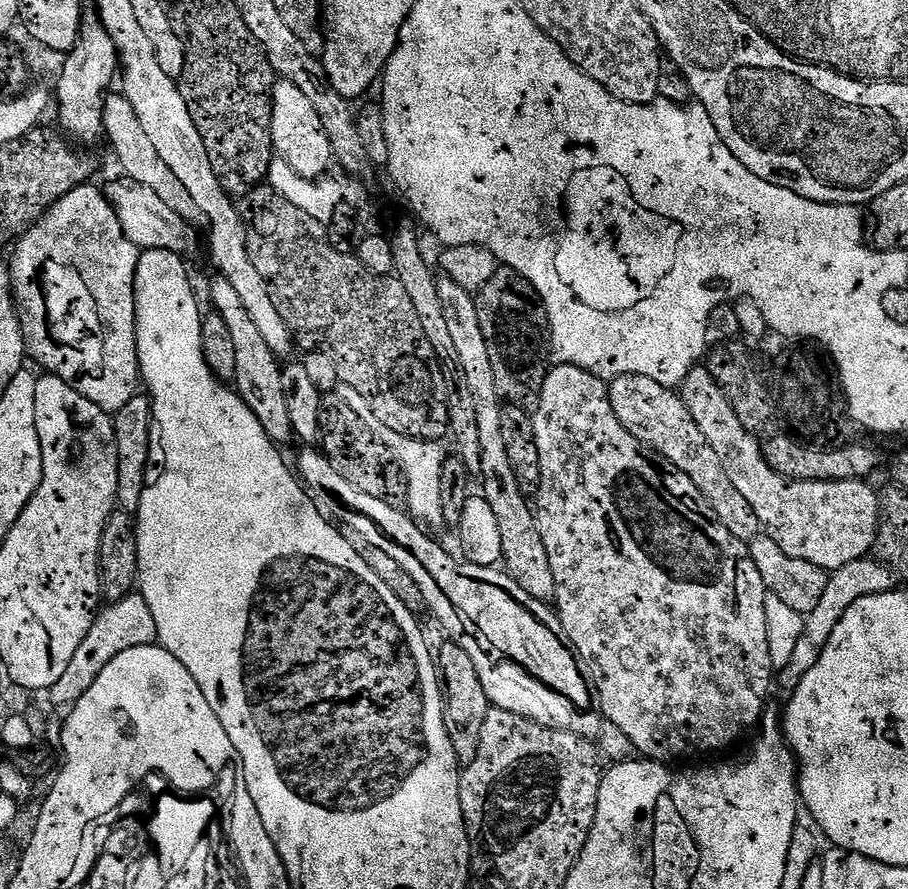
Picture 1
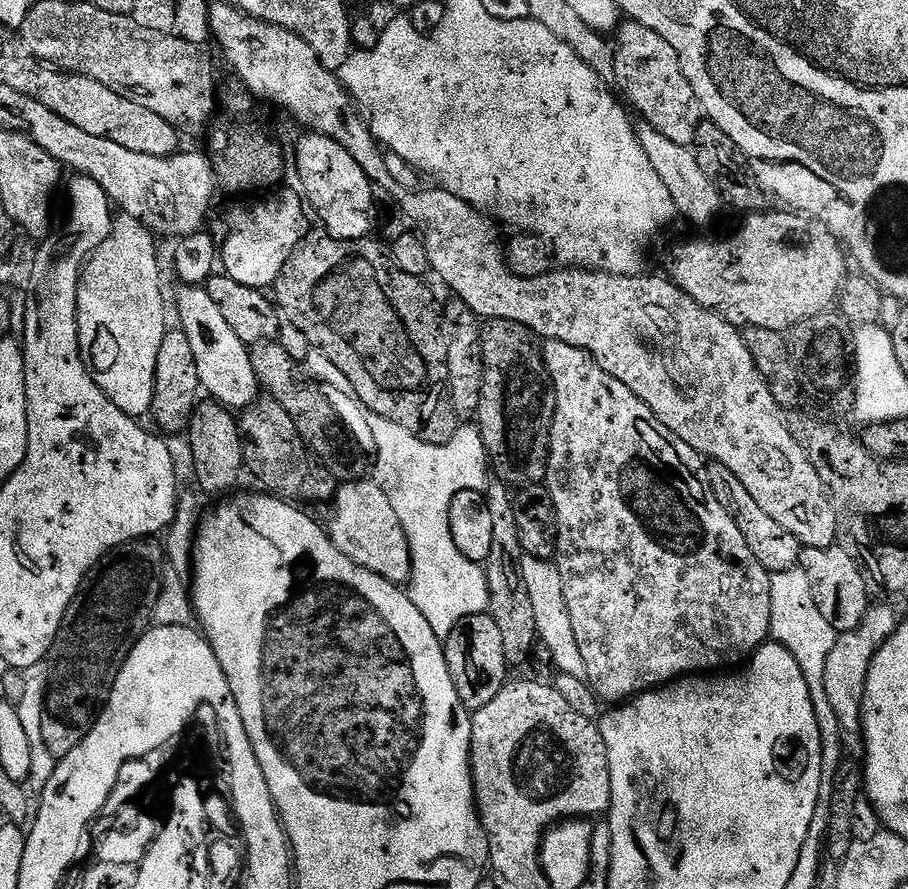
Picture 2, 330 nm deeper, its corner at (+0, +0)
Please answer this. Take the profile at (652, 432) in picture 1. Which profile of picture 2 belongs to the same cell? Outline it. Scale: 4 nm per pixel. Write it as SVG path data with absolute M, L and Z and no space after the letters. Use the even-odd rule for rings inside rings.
M712 462L707 465L707 469L714 498L720 503L722 510L726 510L730 518L734 518L734 526L742 530L742 538L746 538L746 546L750 546L750 554L754 554L754 558L762 562L762 566L769 574L785 572L797 567L802 547L800 540L794 538L790 530L782 530L782 526L778 526L778 522L774 522L774 518L770 518L770 514L766 514L762 506L754 502L754 498L750 498L750 490L746 490L746 486L742 486L742 482L738 482L738 478L734 478L734 474L726 470L726 466Z

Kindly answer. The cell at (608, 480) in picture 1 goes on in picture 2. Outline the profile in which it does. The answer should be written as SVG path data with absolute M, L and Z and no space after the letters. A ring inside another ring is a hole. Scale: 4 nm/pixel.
M544 340L542 351L548 377L552 379L552 387L556 390L556 413L552 419L546 477L546 487L556 511L558 526L554 563L561 574L562 591L565 594L570 623L574 626L578 652L582 654L582 662L585 663L583 675L591 684L593 692L604 702L627 702L634 696L640 696L654 688L662 688L677 678L689 674L716 674L721 670L735 669L751 660L752 655L769 639L772 631L772 577L764 569L762 562L758 562L758 558L750 554L750 546L746 546L742 530L734 526L734 518L730 518L730 514L726 514L726 510L722 510L722 506L714 498L708 481L705 457L686 446L686 442L682 442L682 438L678 438L678 434L674 434L670 426L662 426L650 406L646 406L646 402L639 400L627 386L618 382L618 378L606 374L606 370L596 364L589 352L557 340Z

